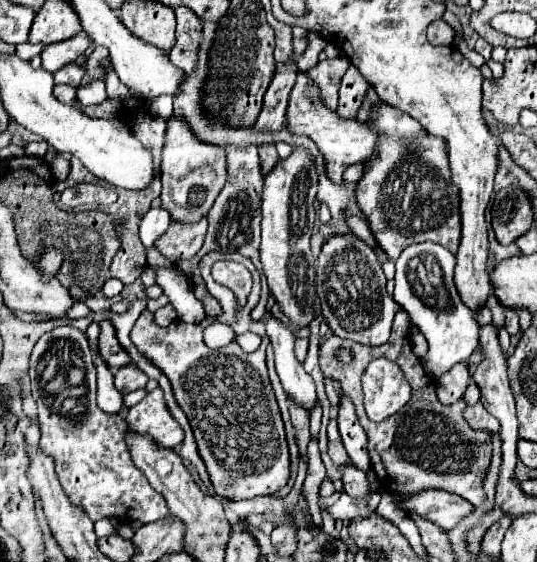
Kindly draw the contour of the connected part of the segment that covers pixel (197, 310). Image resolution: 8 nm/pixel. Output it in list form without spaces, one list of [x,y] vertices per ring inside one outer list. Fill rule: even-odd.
[[[176,267],[156,269],[156,283],[164,289],[164,295],[174,305],[178,319],[188,323],[198,323],[206,317],[204,305],[194,295],[194,285],[188,275],[180,273]]]

